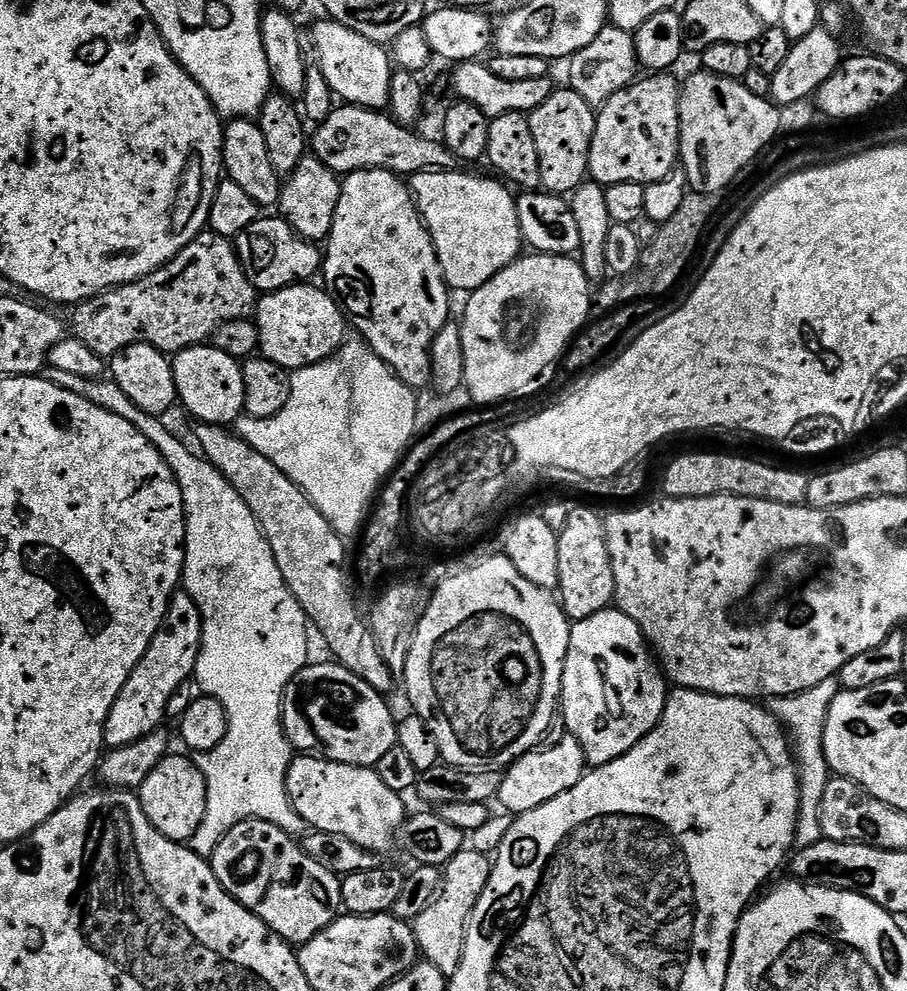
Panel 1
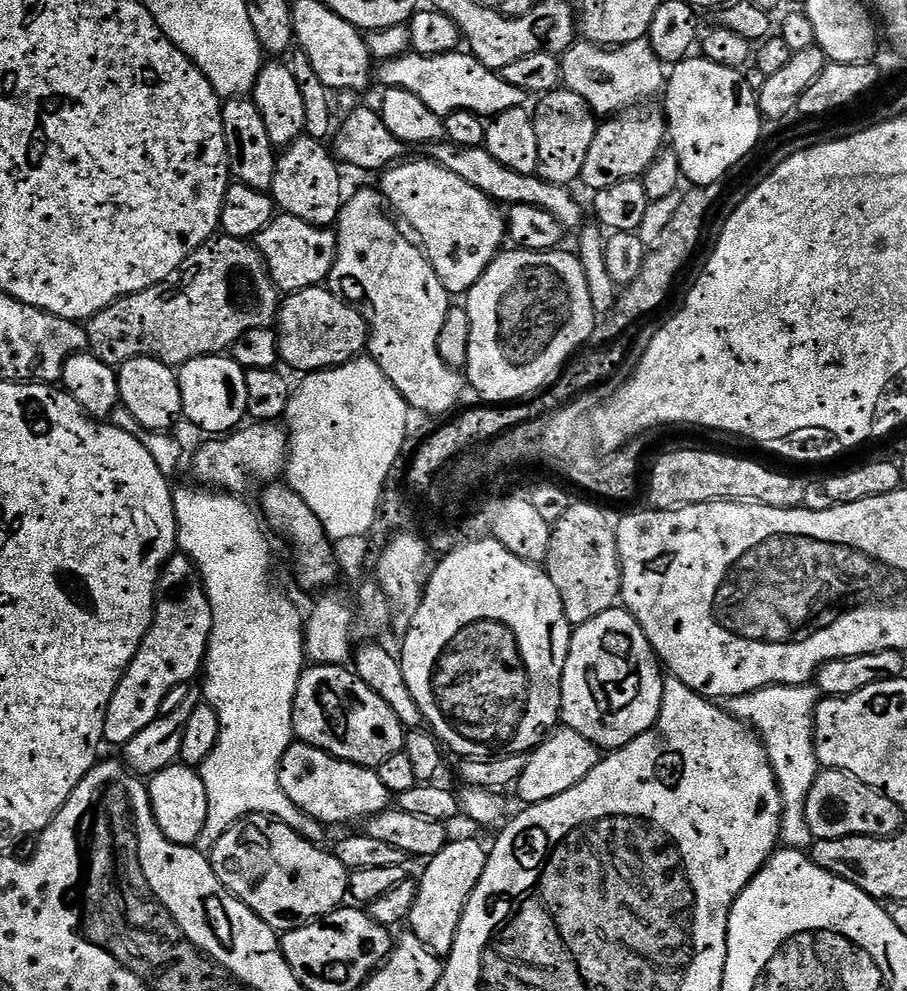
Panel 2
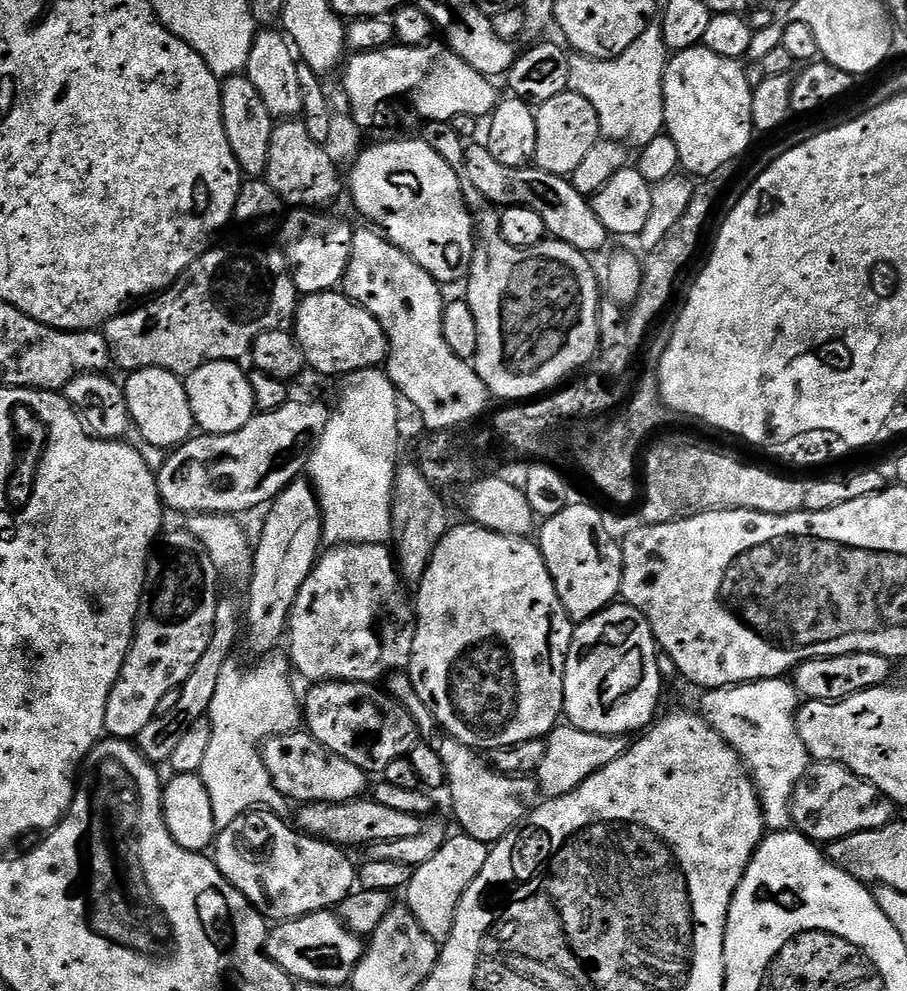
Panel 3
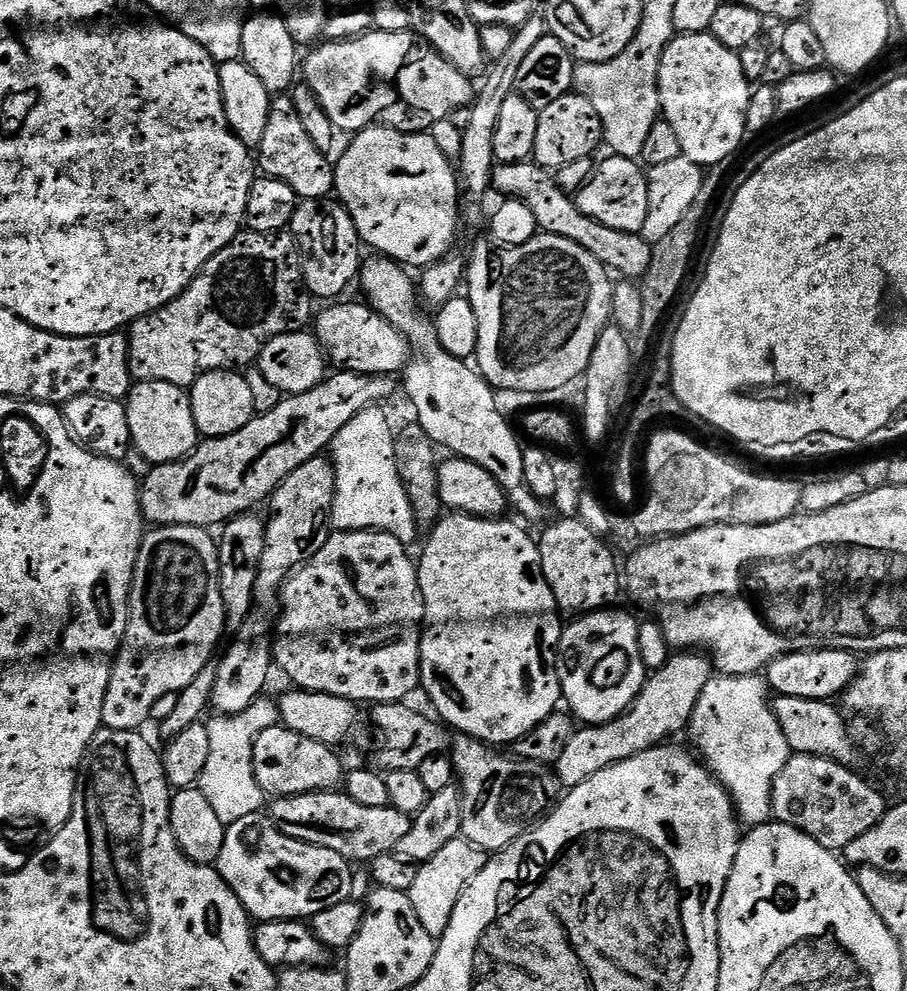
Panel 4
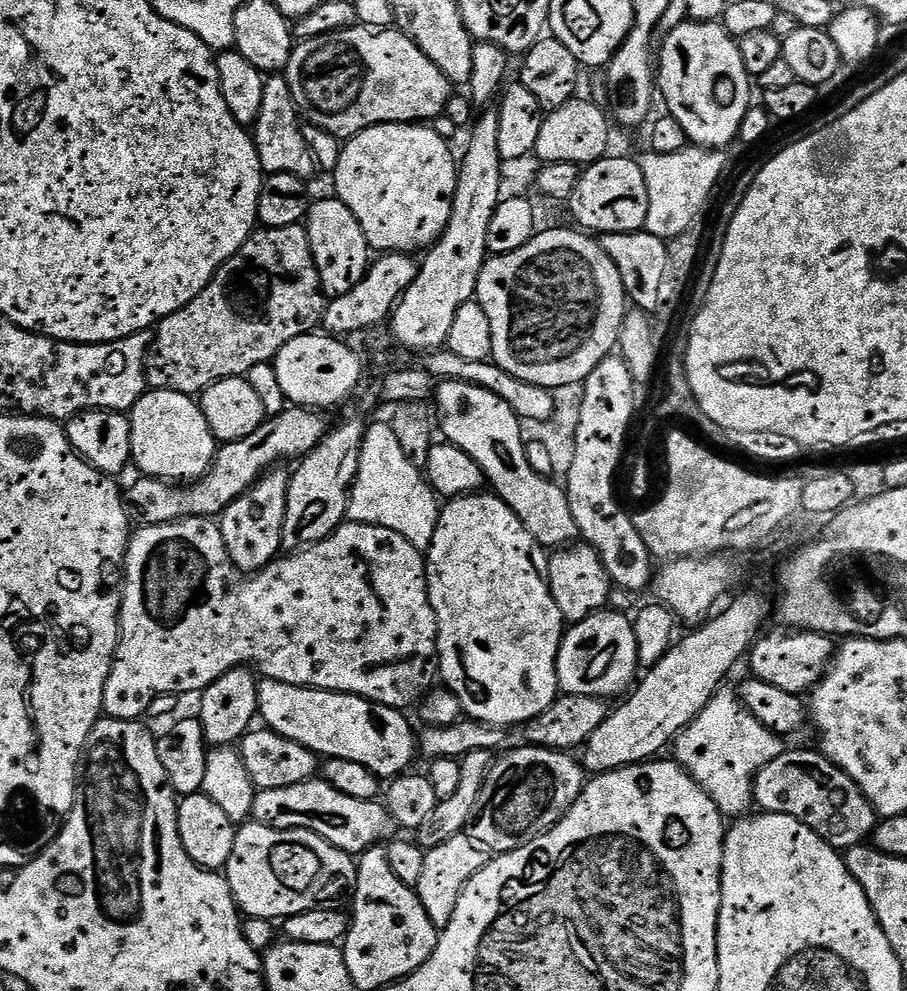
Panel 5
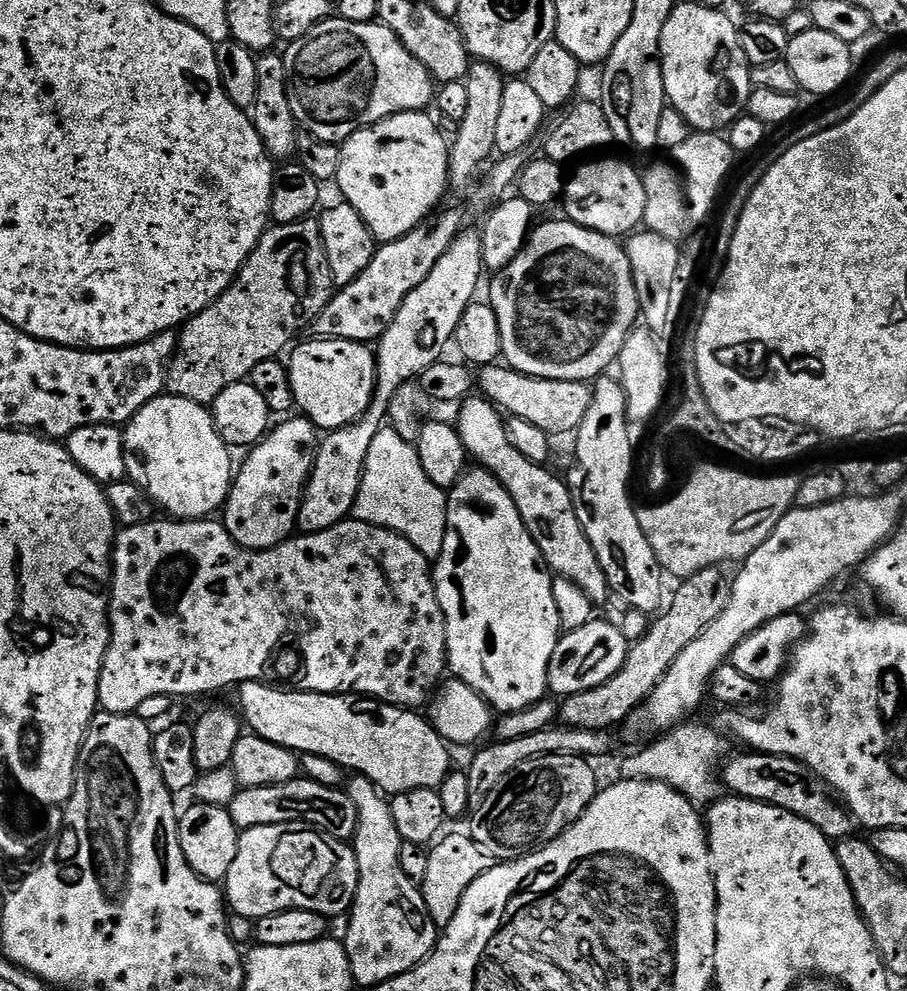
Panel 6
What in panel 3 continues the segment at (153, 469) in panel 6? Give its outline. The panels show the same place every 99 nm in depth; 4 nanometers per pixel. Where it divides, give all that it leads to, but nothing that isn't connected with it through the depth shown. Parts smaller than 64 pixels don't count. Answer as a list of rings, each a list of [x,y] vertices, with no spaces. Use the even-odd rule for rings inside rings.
[[[147,368],[127,373],[122,387],[128,412],[138,436],[163,450],[175,450],[193,435],[196,419],[190,410],[190,398],[184,389],[184,380],[170,370]]]

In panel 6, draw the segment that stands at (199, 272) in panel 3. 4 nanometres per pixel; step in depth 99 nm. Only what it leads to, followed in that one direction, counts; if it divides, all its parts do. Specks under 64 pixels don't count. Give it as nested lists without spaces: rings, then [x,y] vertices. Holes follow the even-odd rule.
[[[309,218],[293,224],[269,227],[261,236],[258,246],[254,246],[250,258],[246,258],[240,272],[232,280],[232,285],[210,306],[206,306],[206,310],[192,317],[179,329],[176,351],[172,353],[166,369],[167,391],[195,404],[211,406],[218,394],[226,390],[226,386],[247,381],[258,362],[277,359],[281,355],[279,352],[297,339],[295,336],[299,334],[300,328],[307,324],[309,327],[316,316],[322,314],[333,295],[330,262],[326,262],[319,219]]]

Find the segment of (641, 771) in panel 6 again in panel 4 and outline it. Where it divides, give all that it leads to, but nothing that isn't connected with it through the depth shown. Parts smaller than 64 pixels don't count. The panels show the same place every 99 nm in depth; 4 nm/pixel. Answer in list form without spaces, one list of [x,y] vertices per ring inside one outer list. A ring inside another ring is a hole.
[[[758,674],[754,676],[713,676],[708,680],[698,698],[698,705],[695,706],[688,734],[691,734],[699,750],[697,753],[703,758],[709,771],[728,789],[739,821],[743,825],[745,823],[748,828],[769,823],[773,817],[773,782],[794,753],[776,718],[772,692],[767,681]]]

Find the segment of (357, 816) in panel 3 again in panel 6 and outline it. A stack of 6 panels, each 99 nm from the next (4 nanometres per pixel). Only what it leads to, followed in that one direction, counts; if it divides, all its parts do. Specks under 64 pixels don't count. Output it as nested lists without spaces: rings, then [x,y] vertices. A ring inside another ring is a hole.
[[[297,778],[278,786],[240,788],[226,807],[237,830],[302,822],[345,842],[356,834],[356,807],[347,791],[327,788],[313,780]]]

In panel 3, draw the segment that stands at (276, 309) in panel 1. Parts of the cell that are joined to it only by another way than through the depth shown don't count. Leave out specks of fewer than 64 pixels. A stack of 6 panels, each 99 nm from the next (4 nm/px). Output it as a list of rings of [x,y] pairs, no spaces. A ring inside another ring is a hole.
[[[340,290],[303,297],[296,306],[294,335],[305,365],[324,376],[347,378],[353,372],[381,367],[388,358],[388,335],[382,326]]]

